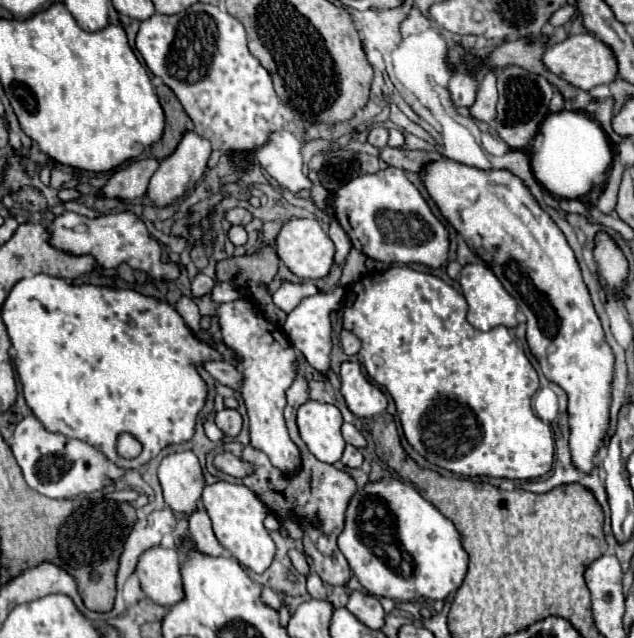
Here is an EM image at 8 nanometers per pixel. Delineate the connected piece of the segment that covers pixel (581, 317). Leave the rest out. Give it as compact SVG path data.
M450 158L434 160L422 174L424 184L438 204L444 218L458 230L472 252L476 252L498 276L510 296L518 302L518 308L526 314L526 338L530 352L536 356L542 374L564 388L568 396L568 424L570 424L570 454L572 464L580 472L592 472L598 466L598 452L602 448L604 434L610 426L610 402L612 402L612 376L614 376L614 354L604 340L600 318L592 306L588 288L582 280L580 266L572 248L568 246L560 228L552 218L538 206L530 190L520 178L508 170L484 172Z

